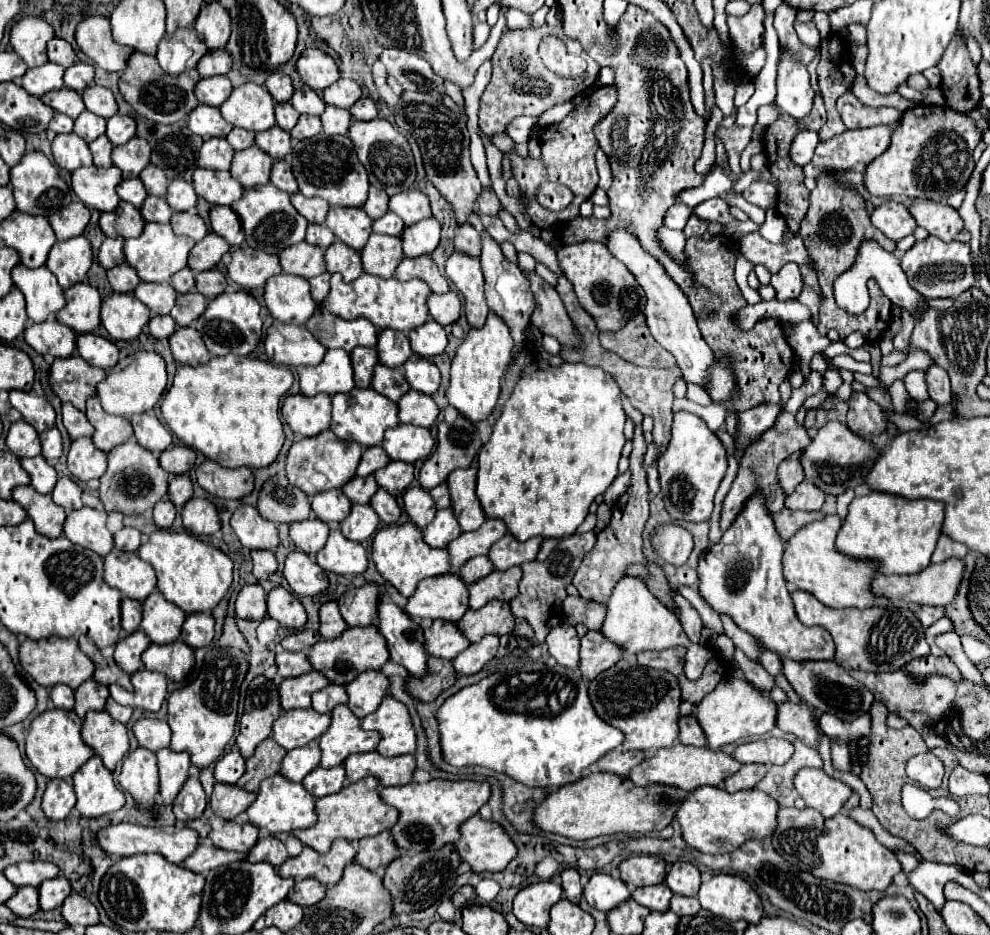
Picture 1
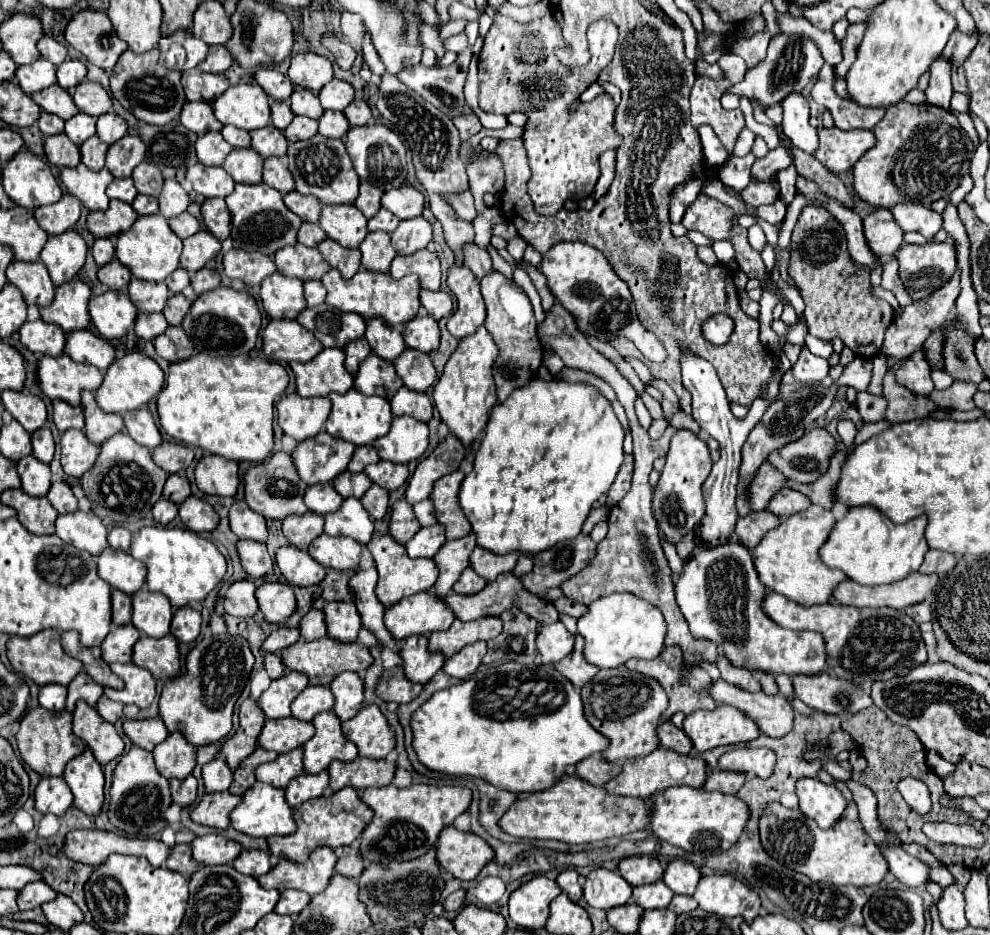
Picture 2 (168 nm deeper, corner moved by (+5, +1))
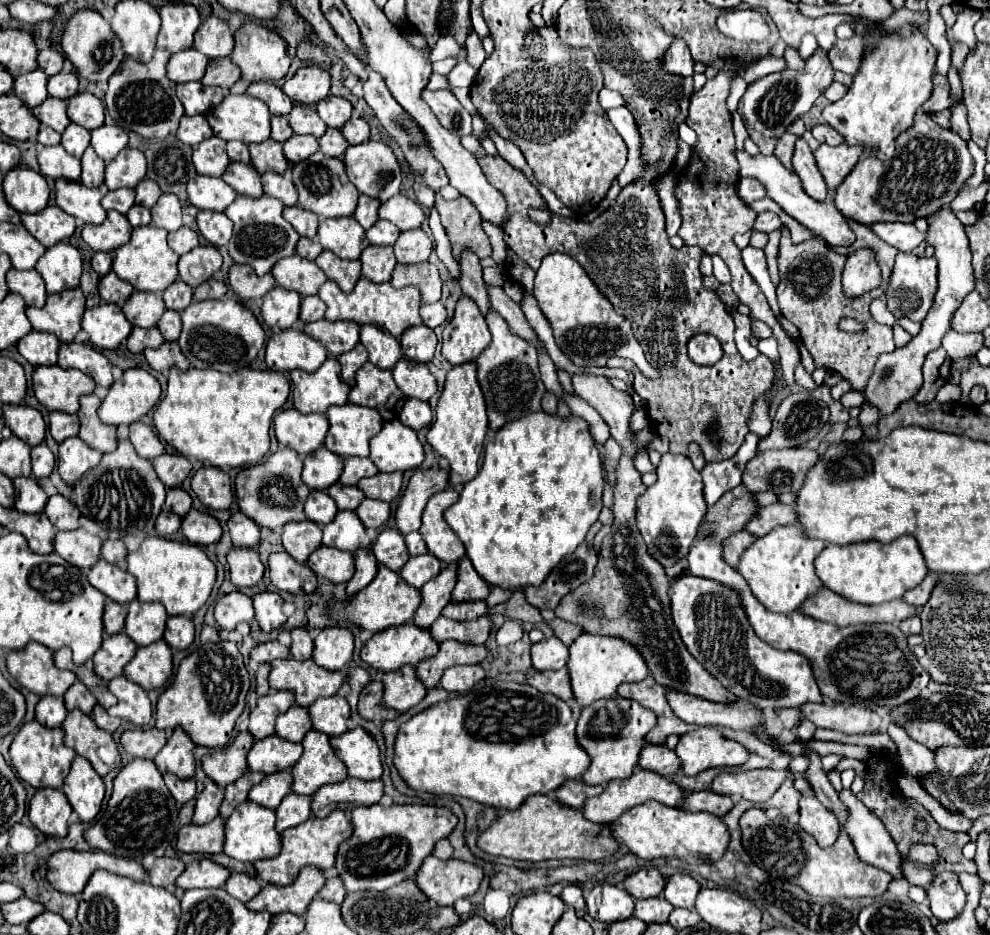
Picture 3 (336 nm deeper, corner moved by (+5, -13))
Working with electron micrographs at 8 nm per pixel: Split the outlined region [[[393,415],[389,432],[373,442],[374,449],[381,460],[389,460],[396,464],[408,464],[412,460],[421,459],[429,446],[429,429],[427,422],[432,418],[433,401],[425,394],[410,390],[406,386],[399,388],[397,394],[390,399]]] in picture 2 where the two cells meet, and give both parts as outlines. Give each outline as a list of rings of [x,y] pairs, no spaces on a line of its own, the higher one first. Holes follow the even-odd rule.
[[[404,385],[390,399],[390,405],[393,416],[408,415],[424,423],[431,420],[433,416],[433,401],[425,392],[410,390]]]
[[[408,415],[393,416],[389,432],[373,442],[381,460],[396,464],[408,464],[421,459],[429,446],[427,423],[419,422]]]

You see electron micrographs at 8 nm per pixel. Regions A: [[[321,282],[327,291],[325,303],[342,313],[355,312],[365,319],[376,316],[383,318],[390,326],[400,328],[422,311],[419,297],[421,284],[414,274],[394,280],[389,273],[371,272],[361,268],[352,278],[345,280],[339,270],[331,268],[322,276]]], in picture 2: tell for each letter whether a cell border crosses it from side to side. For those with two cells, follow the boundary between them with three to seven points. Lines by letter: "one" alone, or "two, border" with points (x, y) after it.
A: one

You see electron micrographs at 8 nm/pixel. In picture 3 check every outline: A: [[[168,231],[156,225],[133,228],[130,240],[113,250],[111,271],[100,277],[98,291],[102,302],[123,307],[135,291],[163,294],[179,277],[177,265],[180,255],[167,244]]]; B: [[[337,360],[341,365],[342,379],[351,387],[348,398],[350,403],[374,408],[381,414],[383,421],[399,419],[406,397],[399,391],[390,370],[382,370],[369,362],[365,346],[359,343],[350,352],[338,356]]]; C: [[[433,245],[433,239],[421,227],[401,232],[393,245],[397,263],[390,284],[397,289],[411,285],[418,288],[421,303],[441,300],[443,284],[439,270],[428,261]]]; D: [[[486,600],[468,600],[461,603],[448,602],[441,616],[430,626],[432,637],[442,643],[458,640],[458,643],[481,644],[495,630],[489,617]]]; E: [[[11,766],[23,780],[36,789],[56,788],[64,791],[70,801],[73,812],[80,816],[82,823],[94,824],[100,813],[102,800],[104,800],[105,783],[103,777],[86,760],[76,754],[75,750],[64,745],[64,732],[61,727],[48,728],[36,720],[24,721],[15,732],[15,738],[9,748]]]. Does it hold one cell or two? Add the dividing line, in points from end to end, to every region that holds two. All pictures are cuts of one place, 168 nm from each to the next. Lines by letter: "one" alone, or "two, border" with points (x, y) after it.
A: two, border (111, 271), (124, 279), (134, 291)
B: two, border (368, 361), (355, 373), (354, 385), (351, 387)
C: two, border (427, 261), (409, 264), (397, 263)
D: two, border (488, 614), (482, 614), (476, 619), (471, 620), (455, 620), (441, 615)
E: two, border (76, 754), (71, 761), (61, 789)

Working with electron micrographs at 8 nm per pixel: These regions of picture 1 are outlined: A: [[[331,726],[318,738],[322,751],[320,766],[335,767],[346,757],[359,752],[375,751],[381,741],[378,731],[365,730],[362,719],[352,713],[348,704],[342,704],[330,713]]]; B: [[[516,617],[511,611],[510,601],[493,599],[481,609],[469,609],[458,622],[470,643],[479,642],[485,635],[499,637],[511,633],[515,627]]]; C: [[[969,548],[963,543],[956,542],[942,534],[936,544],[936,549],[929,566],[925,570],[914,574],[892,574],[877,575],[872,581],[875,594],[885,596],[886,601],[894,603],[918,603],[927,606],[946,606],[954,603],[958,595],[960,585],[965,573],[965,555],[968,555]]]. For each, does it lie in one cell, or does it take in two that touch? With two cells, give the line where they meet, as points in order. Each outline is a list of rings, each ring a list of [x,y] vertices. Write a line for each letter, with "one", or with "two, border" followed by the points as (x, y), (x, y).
A: one
B: one
C: two, border (963, 559), (951, 556), (942, 561), (931, 562)

